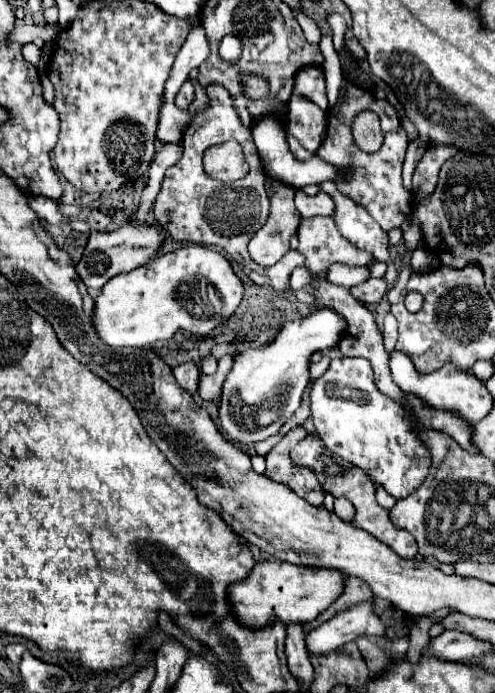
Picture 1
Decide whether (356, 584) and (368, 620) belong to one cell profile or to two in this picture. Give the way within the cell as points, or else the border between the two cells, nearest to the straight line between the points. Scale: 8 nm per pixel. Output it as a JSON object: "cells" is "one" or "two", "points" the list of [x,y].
{"cells":"two","points":[[307,632],[319,628],[323,622],[330,620],[341,610],[346,610],[351,606],[361,604],[361,602],[374,599]]}

